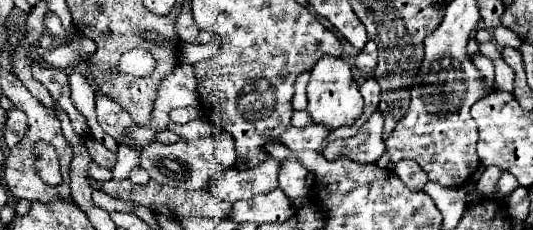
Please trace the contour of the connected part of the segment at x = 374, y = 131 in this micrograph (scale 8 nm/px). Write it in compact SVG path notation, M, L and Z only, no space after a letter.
M375 111L355 137L335 139L333 143L329 143L323 149L323 157L331 159L331 161L347 157L347 159L353 159L357 163L375 163L385 151L383 121L385 121L383 113Z

